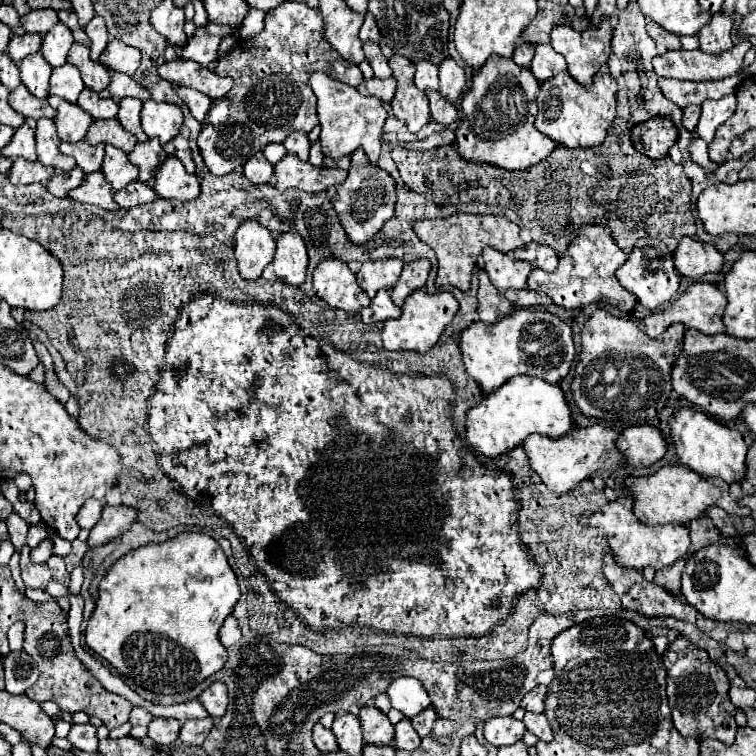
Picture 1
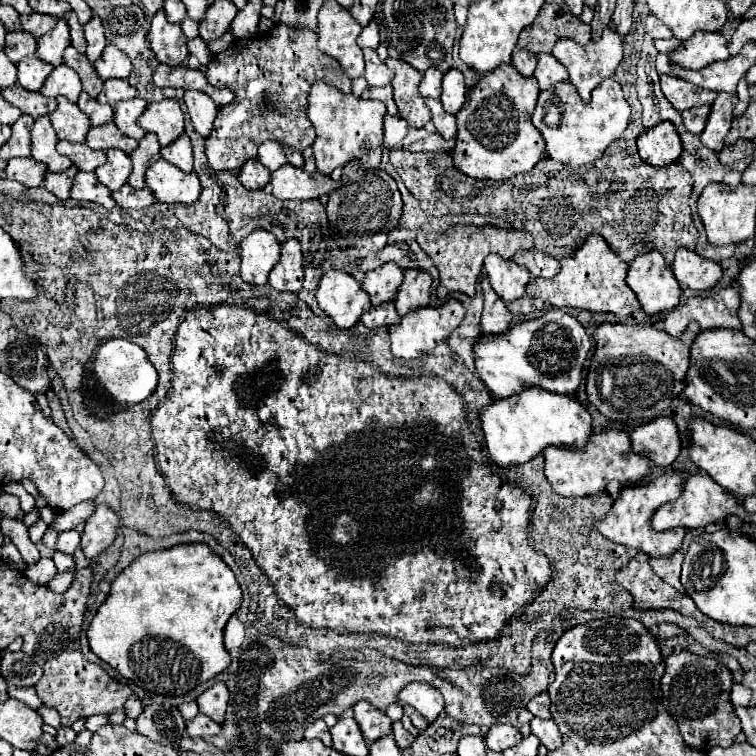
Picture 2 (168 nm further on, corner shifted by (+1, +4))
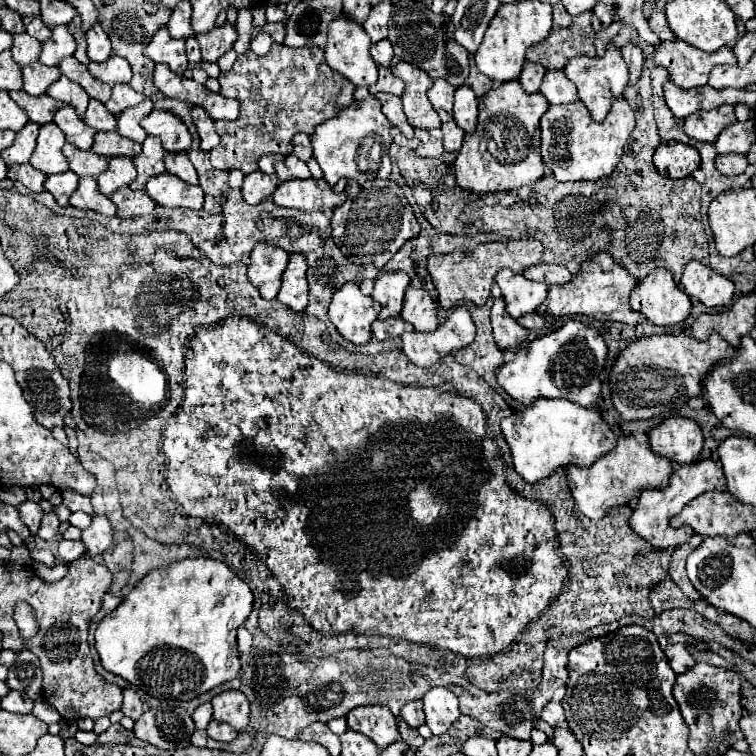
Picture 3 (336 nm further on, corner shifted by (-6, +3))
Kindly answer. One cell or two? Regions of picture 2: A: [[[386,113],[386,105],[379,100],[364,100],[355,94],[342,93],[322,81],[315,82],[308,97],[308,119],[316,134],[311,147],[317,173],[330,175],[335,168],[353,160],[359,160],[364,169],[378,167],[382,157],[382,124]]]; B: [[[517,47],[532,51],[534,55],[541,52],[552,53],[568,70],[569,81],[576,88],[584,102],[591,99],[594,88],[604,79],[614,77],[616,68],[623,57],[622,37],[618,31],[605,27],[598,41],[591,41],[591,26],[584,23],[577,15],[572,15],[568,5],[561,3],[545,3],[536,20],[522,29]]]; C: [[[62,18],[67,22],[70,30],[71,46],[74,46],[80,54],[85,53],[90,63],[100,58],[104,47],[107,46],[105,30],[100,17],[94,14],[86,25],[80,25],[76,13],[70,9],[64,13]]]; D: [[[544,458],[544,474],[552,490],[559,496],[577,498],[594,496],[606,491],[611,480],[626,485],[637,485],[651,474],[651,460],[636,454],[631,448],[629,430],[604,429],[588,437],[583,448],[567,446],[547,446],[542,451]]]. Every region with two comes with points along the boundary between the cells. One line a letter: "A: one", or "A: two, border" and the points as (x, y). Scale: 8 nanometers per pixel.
A: one
B: two, border (590, 41), (582, 44), (570, 37), (563, 36), (554, 43), (551, 52)
C: two, border (83, 25), (82, 30), (86, 43), (85, 53)
D: one

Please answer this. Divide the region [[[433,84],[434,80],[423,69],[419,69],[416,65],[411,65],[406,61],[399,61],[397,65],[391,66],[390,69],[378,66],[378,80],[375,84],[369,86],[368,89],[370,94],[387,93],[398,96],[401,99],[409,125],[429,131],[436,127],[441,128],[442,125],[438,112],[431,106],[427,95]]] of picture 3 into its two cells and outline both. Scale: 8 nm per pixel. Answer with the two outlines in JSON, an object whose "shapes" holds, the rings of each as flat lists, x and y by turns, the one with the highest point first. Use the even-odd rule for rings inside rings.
{"shapes":[[[399,61,397,65,391,66,390,70,394,77,405,83,405,92,400,99,409,125,426,131,441,128,442,121,427,95,434,84,428,73,406,61]],[[378,66,378,80,368,89,370,94,387,93,401,98,405,92,405,83,398,77,394,77,390,69]]]}

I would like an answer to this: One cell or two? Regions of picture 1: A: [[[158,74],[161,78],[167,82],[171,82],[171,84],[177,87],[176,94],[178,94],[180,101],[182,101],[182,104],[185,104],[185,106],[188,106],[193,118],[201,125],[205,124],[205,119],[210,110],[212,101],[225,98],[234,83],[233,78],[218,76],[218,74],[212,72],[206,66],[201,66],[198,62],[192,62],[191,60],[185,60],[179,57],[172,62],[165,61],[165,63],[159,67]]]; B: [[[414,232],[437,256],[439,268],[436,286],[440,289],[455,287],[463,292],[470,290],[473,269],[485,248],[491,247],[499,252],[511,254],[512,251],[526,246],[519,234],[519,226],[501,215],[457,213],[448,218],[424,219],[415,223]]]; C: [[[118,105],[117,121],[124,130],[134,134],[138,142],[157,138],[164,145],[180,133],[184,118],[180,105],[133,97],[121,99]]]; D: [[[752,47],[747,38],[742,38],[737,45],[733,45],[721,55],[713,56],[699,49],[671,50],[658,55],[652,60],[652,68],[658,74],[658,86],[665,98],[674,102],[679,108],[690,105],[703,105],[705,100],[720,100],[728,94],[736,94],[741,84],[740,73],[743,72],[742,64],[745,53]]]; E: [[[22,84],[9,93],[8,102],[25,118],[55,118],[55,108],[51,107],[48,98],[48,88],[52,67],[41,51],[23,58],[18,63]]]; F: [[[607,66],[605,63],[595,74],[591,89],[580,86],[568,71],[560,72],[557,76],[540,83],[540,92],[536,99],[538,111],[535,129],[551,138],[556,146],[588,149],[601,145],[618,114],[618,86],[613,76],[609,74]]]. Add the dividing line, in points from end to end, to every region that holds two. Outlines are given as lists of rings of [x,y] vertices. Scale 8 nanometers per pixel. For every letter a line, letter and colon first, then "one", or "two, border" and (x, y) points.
A: two, border (177, 88), (179, 86), (193, 87), (204, 93), (211, 101)
B: one
C: two, border (144, 101), (139, 113), (139, 119), (140, 126), (148, 137)
D: two, border (739, 75), (735, 74), (722, 79), (707, 81), (658, 77)
E: two, border (22, 82), (30, 93), (46, 99)
F: one

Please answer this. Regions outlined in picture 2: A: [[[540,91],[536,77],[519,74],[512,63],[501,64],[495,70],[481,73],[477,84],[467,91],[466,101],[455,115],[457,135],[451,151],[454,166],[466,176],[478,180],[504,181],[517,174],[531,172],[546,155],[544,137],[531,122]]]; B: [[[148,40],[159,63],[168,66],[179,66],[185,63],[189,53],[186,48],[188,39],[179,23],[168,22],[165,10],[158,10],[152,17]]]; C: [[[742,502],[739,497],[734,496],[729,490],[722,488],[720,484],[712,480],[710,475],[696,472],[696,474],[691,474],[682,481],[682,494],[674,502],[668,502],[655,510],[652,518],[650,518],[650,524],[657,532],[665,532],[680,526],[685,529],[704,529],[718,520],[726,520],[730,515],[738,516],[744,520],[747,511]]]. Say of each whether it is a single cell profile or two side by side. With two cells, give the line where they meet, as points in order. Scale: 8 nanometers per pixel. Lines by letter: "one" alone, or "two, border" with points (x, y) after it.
A: one
B: one
C: one

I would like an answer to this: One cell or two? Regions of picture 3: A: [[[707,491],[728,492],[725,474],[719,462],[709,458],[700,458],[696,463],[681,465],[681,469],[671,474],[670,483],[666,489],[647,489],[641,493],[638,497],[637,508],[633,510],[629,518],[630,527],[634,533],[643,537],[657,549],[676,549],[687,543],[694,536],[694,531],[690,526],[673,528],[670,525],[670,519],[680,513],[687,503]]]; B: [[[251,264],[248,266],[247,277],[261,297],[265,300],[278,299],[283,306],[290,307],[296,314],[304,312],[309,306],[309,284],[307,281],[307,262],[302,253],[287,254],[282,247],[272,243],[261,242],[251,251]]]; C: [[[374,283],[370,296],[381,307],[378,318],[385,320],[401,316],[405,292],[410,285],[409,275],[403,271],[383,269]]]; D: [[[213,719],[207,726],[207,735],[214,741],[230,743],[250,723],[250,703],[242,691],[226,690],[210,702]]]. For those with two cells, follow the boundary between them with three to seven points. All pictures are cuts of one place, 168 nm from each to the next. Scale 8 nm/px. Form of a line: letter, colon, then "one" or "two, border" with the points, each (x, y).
A: one
B: two, border (290, 254), (286, 267), (282, 272), (277, 297)
C: one
D: two, border (214, 718), (227, 722), (239, 732)

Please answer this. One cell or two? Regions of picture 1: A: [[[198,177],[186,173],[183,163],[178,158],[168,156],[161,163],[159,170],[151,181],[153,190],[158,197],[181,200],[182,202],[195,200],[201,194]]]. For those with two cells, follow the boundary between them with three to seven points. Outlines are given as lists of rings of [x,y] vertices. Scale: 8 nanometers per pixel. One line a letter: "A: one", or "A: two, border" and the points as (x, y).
A: one

